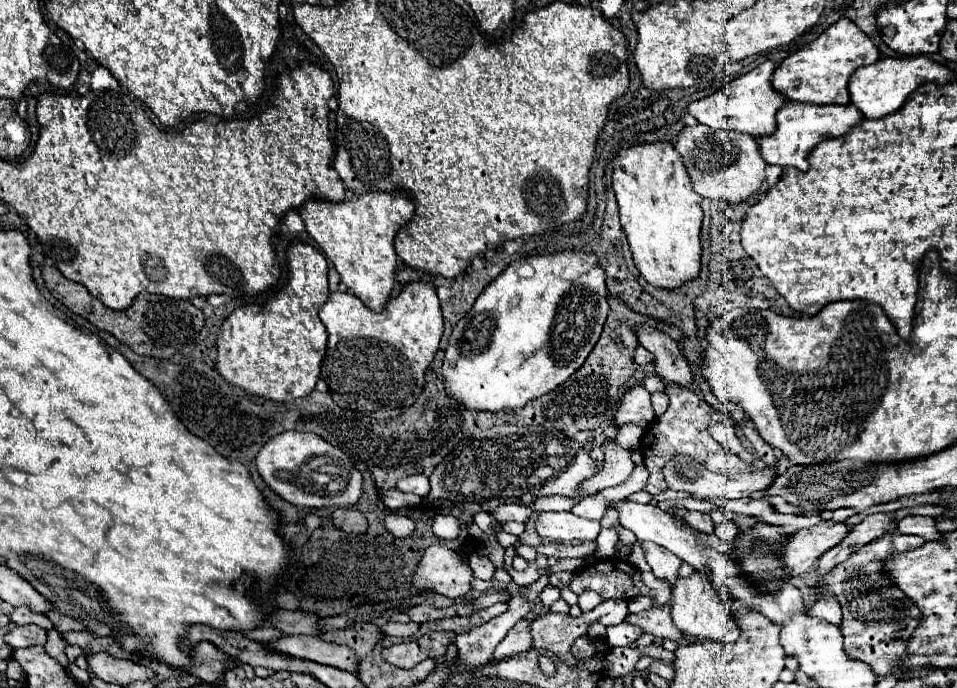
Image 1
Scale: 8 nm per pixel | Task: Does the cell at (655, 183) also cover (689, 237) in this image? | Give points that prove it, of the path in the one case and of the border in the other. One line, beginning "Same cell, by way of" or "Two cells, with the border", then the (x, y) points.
Same cell, by way of (682, 237)

